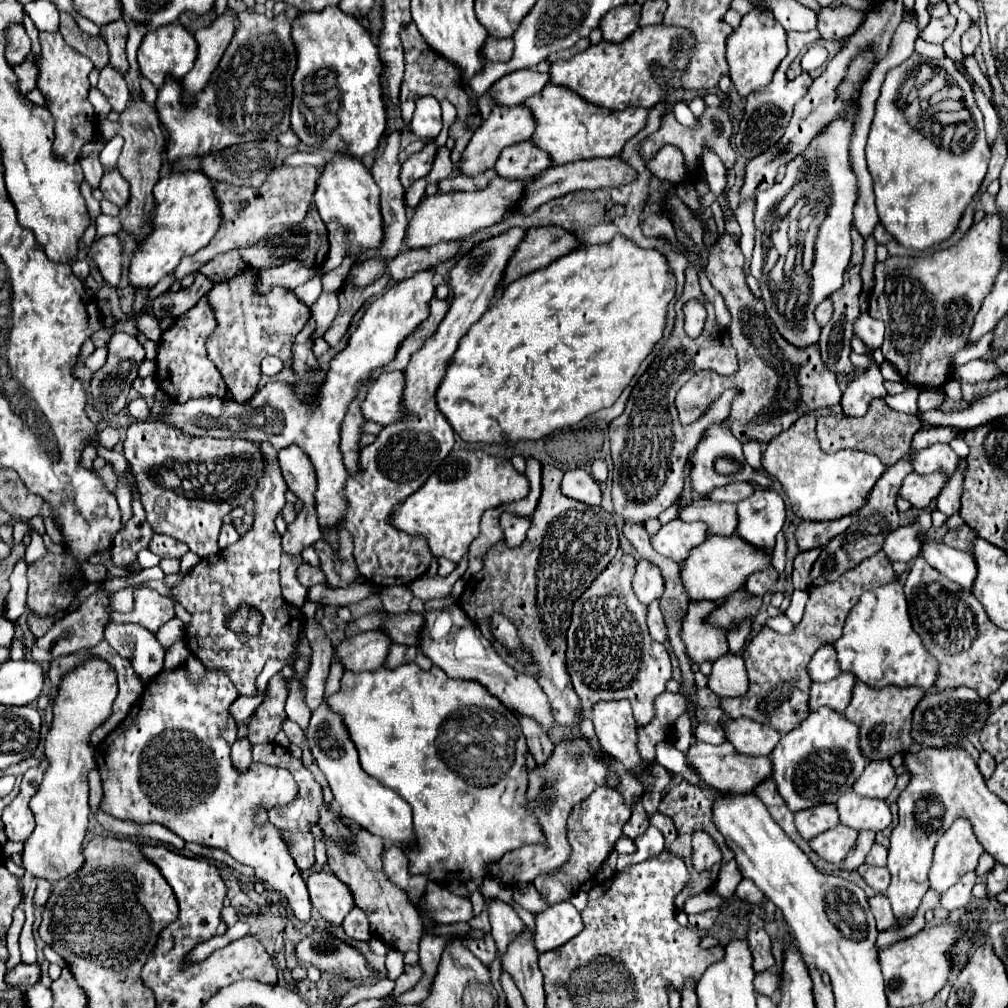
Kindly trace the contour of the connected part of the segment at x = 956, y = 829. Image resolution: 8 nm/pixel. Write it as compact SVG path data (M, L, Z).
M958 817L934 849L930 887L944 893L950 885L960 881L964 873L976 869L982 853L984 847L976 841L970 821L966 817Z

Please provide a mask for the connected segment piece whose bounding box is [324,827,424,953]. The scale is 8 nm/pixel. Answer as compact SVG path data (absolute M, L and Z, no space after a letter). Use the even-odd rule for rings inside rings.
M352 827L352 829L356 829L354 853L344 853L338 845L334 845L332 841L328 841L324 837L326 847L328 847L328 865L332 867L334 875L350 887L356 907L360 907L368 915L372 933L376 937L380 937L386 945L390 945L392 949L396 949L400 953L418 951L420 939L424 935L424 923L422 923L418 911L414 909L414 905L404 895L404 891L398 889L396 885L392 885L386 879L386 875L382 873L382 867L380 867L380 851L384 849L382 839L376 835L370 835L364 829L358 829L358 827Z

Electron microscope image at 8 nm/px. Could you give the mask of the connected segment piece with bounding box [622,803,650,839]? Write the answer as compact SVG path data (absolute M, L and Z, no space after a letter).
M636 803L632 811L632 819L623 826L623 834L635 839L643 835L650 825L650 821L646 817L646 812L643 809L642 803Z

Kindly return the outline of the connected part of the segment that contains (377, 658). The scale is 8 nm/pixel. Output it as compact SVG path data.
M372 629L344 639L338 645L336 655L342 659L344 669L374 671L384 665L392 639L382 629Z

